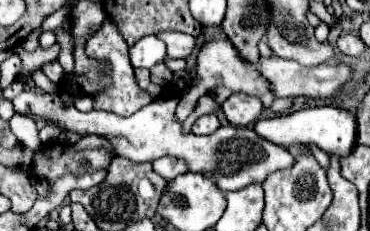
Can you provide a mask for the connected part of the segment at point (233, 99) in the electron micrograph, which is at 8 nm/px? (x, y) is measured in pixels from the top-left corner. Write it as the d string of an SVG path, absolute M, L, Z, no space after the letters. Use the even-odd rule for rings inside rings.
M232 94L228 98L228 102L222 104L222 110L224 110L230 124L246 126L260 116L262 104L258 98L252 98L248 94Z

